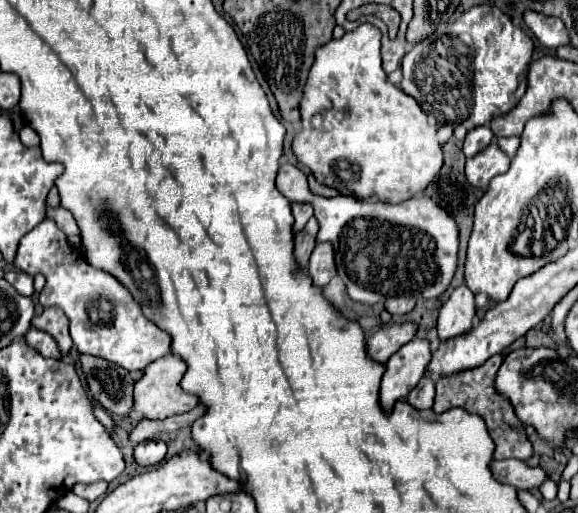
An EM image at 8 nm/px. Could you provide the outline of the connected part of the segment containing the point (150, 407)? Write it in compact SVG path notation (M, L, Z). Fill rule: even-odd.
M172 353L150 363L144 369L144 375L134 385L134 409L132 411L140 417L158 417L162 421L162 417L186 413L186 411L194 409L194 405L198 405L198 397L184 393L180 389L180 379L182 379L184 371L186 371L186 363Z

